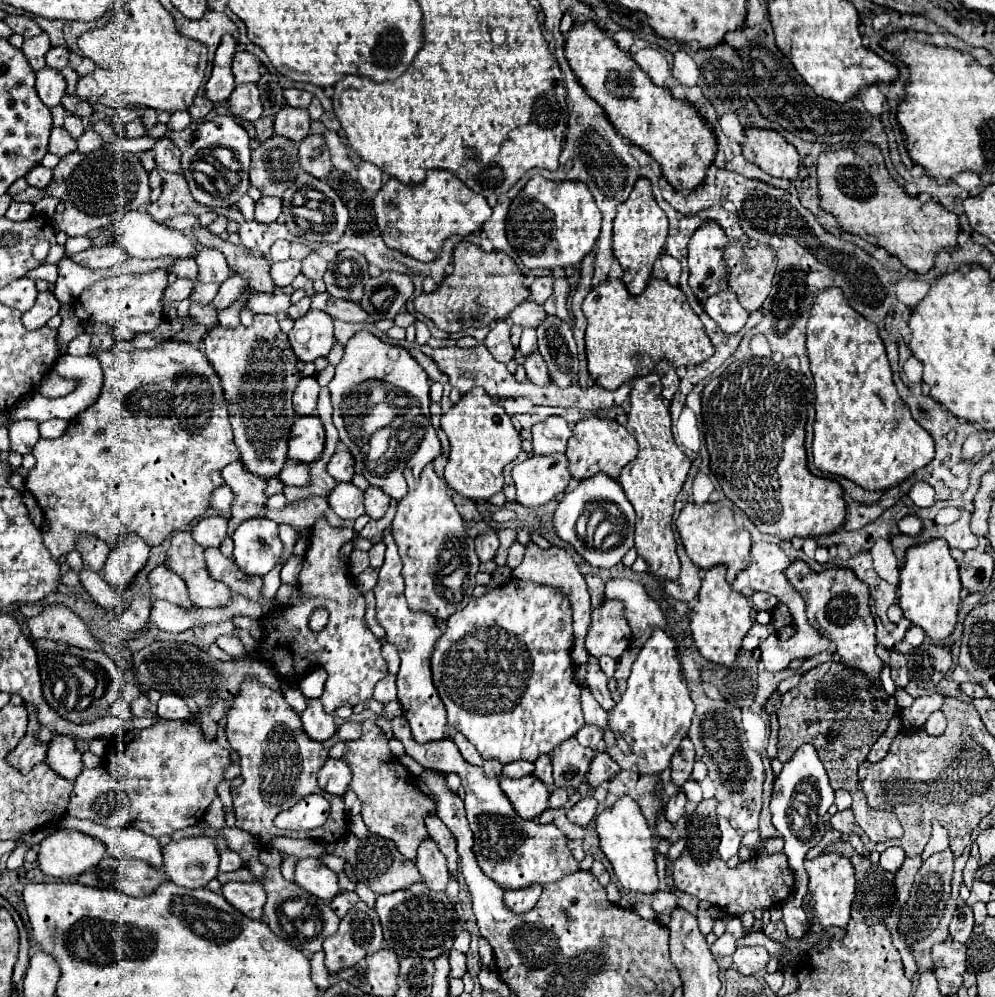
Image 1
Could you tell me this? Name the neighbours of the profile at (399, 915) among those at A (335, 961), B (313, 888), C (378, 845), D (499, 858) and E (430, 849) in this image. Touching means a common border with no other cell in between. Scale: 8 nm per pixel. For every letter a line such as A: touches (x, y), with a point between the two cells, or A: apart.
A: touches (380, 925)
B: apart
C: touches (399, 889)
D: apart
E: touches (430, 888)

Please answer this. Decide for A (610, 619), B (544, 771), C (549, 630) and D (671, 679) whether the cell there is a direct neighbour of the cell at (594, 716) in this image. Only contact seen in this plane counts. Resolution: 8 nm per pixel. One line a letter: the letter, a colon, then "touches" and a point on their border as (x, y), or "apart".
A: apart
B: apart
C: touches (581, 706)
D: touches (607, 720)

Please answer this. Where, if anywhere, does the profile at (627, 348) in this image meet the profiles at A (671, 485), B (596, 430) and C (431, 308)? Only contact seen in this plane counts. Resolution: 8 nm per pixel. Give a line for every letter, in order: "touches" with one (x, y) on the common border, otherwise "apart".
A: touches (642, 376)
B: apart
C: apart

